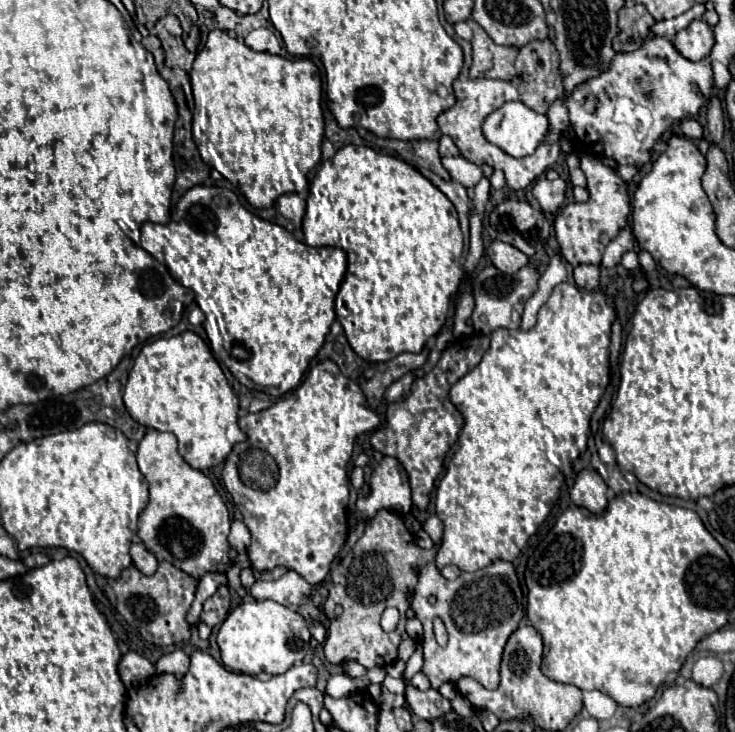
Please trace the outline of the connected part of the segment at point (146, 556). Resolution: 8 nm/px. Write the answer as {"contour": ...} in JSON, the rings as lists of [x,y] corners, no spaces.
{"contour":[[[141,542],[131,546],[131,558],[133,566],[143,574],[153,574],[157,570],[157,558]]]}

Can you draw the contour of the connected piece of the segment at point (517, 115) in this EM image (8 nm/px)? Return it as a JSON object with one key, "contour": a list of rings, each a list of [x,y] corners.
{"contour":[[[519,100],[505,102],[499,110],[491,112],[483,122],[483,136],[513,158],[531,156],[537,150],[537,146],[545,140],[547,132],[549,132],[549,118],[545,114],[533,112]]]}

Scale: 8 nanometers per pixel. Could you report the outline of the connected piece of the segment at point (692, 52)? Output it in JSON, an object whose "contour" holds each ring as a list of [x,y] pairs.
{"contour":[[[693,20],[685,30],[677,32],[675,38],[675,48],[679,48],[679,52],[687,56],[687,60],[707,58],[711,54],[713,44],[715,36],[705,20]]]}

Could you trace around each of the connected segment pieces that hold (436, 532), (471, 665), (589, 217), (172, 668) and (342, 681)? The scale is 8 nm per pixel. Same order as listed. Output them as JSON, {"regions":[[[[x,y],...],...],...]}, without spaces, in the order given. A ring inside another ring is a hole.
{"regions":[[[[431,514],[431,516],[425,520],[423,530],[431,536],[431,540],[433,540],[435,544],[439,544],[439,542],[441,542],[441,536],[443,536],[443,522],[439,520],[439,516],[437,516],[437,514]]],[[[497,560],[491,566],[477,570],[477,572],[461,572],[461,576],[457,580],[447,580],[441,576],[441,570],[437,568],[435,562],[429,562],[427,566],[423,566],[421,574],[419,574],[419,582],[415,586],[415,604],[411,604],[411,608],[415,610],[415,616],[421,620],[425,634],[423,634],[423,656],[425,656],[425,666],[423,672],[429,676],[431,686],[435,690],[439,690],[439,686],[443,682],[457,682],[461,676],[469,676],[473,680],[477,680],[479,684],[483,684],[487,690],[495,690],[499,684],[499,662],[501,662],[501,654],[503,648],[507,644],[507,638],[517,630],[521,618],[523,618],[523,594],[519,588],[519,580],[515,574],[515,568],[511,562],[503,562]],[[435,596],[437,602],[431,604],[429,598]],[[439,616],[449,632],[449,644],[445,648],[441,648],[435,640],[433,634],[433,618]]],[[[585,154],[581,158],[581,168],[585,172],[589,199],[587,202],[569,202],[557,214],[557,220],[555,220],[559,254],[571,266],[599,264],[603,258],[605,246],[627,226],[629,212],[631,212],[627,182],[621,180],[615,170],[611,170],[597,156],[591,156],[591,154]]],[[[175,650],[175,652],[163,654],[155,662],[157,672],[171,672],[175,676],[183,676],[187,672],[187,666],[189,666],[189,656],[183,650]]],[[[335,674],[329,678],[325,694],[335,696],[335,698],[343,698],[343,696],[349,696],[351,692],[363,690],[365,686],[367,686],[367,682],[363,678],[349,678],[345,674]]]]}

